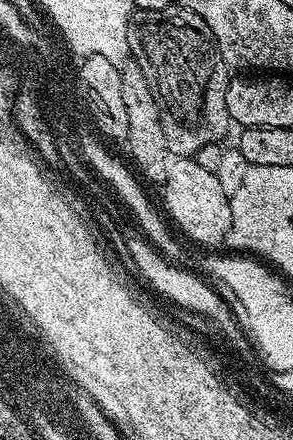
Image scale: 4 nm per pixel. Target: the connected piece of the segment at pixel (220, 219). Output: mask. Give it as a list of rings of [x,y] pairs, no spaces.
[[[180,157],[172,161],[163,189],[165,206],[188,241],[205,246],[224,243],[232,224],[232,206],[216,173],[203,168],[195,158]]]

